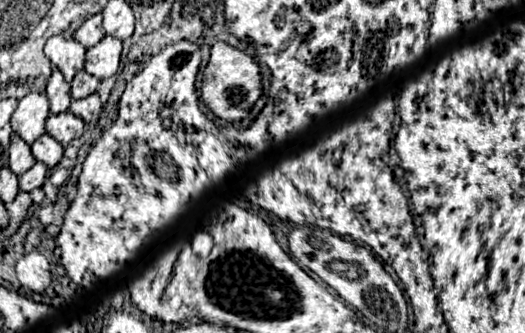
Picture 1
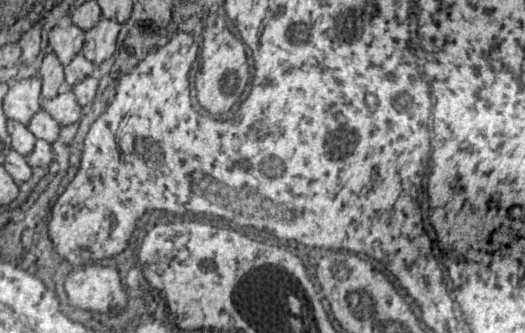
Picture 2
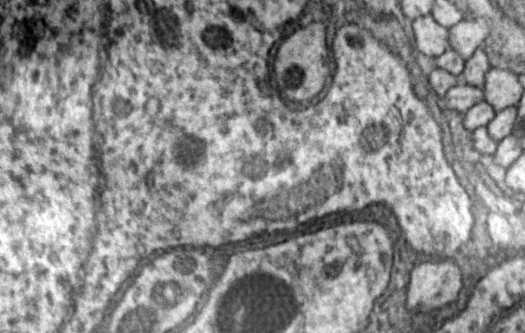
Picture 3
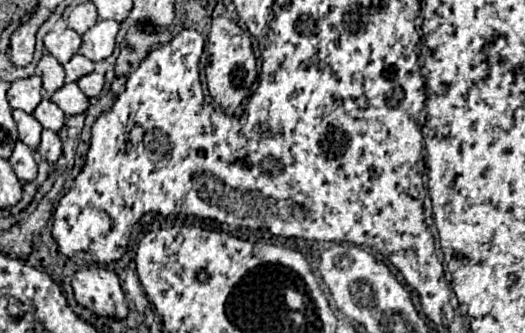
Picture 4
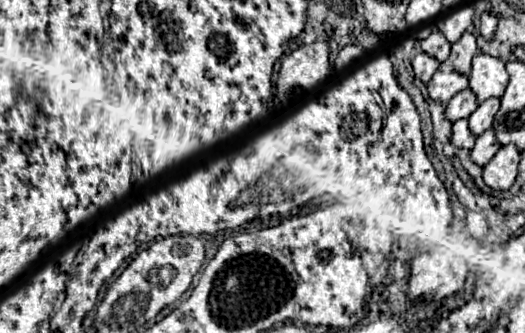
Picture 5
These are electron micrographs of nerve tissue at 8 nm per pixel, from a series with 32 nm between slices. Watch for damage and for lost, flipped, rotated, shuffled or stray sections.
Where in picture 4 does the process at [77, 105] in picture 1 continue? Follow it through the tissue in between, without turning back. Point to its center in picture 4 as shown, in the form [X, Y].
[90, 85]

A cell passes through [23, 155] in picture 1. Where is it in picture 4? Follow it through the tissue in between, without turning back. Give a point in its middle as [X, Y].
[29, 130]

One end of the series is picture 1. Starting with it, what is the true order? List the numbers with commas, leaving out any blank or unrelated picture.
1, 3, 5, 2, 4

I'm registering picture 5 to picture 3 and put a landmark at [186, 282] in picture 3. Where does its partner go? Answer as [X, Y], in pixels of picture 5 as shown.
[183, 264]

